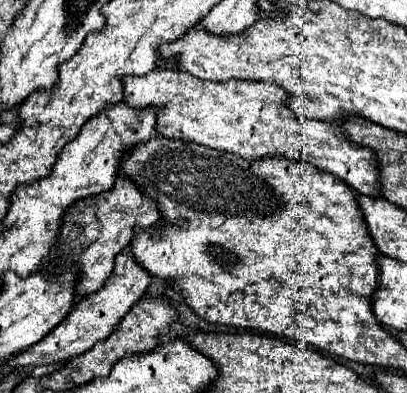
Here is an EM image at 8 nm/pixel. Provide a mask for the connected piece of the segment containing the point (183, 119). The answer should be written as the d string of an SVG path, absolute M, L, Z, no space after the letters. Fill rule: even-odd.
M152 69L148 75L144 77L124 77L124 101L132 107L148 107L148 105L156 105L160 107L158 111L158 133L170 139L180 139L180 141L190 141L190 143L200 143L204 147L210 149L218 149L218 151L228 151L228 153L236 153L244 159L262 159L262 157L286 157L286 159L294 159L294 161L304 161L314 165L320 171L332 173L336 177L340 177L344 183L348 183L352 189L356 189L360 195L366 197L380 197L378 193L378 169L374 169L374 153L370 153L370 149L362 149L362 145L354 145L354 141L346 141L346 137L342 137L342 129L338 129L336 123L326 123L326 121L314 121L314 119L304 119L298 117L290 105L286 105L286 91L278 89L278 85L270 85L270 83L258 83L258 81L228 81L228 83L214 83L214 81L202 81L190 73L182 73L182 71L166 71L166 69Z

